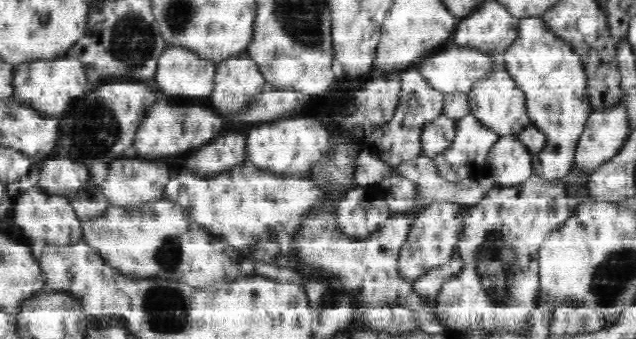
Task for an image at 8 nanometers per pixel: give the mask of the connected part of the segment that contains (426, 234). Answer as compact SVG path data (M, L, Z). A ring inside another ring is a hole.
M435 200L424 205L413 217L398 256L399 273L410 284L413 285L418 280L418 276L426 274L430 268L438 268L450 262L456 249L456 242L459 241L464 228L461 215L463 208L466 208L466 205L457 201Z

